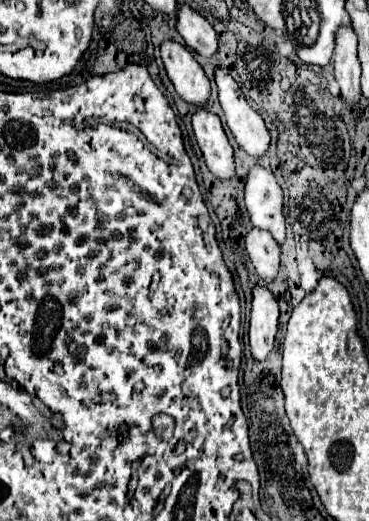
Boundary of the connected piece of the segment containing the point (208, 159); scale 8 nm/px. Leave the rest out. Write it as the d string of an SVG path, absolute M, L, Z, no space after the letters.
M205 107L195 111L191 117L195 141L205 157L205 163L213 175L219 179L235 177L233 171L233 149L227 141L227 135L221 127L221 121L215 113L207 111Z

